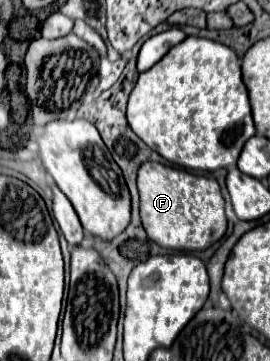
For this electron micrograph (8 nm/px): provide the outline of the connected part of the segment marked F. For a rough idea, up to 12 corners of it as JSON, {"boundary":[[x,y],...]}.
{"boundary":[[160,162],[138,170],[150,240],[182,252],[226,234],[212,176]]}

